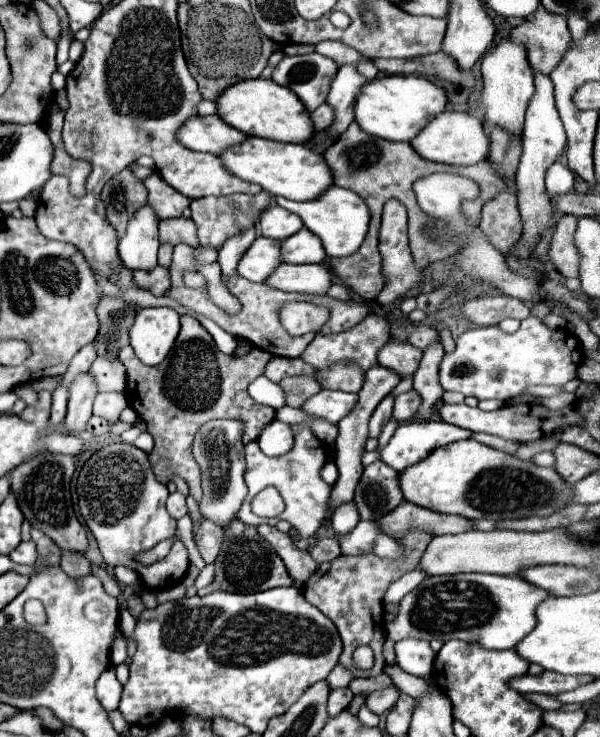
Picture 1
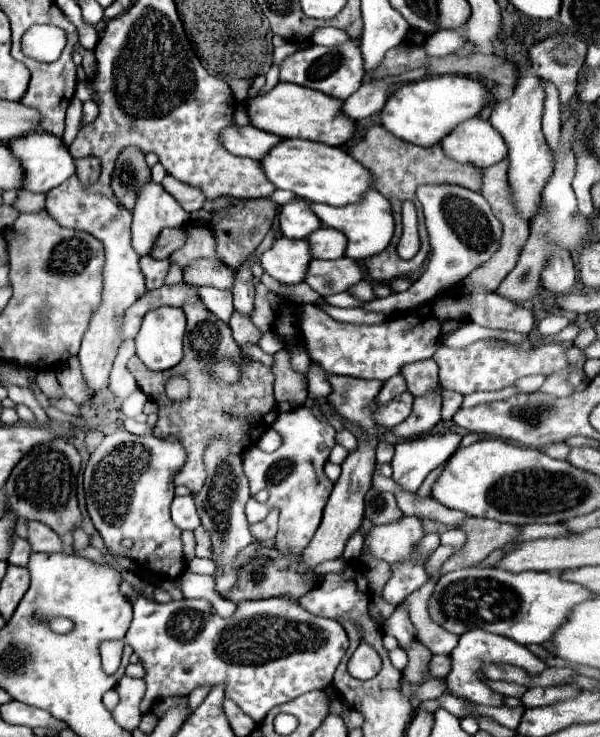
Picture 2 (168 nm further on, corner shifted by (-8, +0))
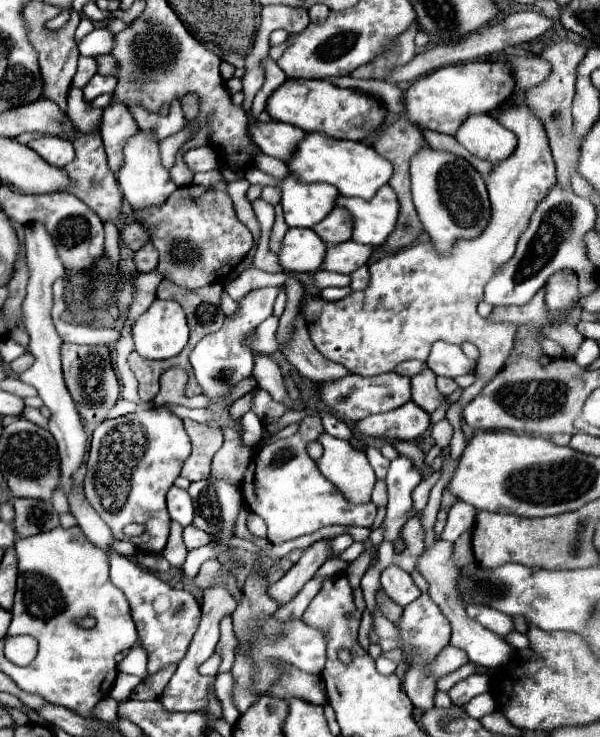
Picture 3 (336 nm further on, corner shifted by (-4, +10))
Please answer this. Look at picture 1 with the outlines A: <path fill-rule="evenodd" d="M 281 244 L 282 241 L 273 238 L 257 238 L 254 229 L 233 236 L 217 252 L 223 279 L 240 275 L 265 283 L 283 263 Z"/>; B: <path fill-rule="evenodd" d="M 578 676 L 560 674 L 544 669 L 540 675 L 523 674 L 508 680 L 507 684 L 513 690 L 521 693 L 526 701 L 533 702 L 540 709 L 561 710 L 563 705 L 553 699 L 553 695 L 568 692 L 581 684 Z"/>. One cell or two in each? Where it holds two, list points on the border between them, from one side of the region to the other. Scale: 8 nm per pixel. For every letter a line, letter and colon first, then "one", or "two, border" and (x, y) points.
A: two, border (256, 237), (239, 259), (236, 268), (238, 274)
B: two, border (521, 693), (540, 692), (551, 696)

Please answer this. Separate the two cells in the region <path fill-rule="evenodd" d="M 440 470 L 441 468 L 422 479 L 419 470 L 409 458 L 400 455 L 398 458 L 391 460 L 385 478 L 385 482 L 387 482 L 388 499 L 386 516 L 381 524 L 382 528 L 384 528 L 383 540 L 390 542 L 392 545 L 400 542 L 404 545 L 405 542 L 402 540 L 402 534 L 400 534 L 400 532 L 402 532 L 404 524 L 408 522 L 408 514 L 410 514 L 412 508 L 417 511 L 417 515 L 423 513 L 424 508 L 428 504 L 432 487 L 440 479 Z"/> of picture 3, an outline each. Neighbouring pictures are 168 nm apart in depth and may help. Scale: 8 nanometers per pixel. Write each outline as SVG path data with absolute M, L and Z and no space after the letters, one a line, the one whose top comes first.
M402 455L398 456L398 458L391 460L390 467L385 478L385 482L387 482L387 491L388 491L388 499L387 499L387 511L384 521L381 526L384 528L384 539L386 542L390 542L390 544L398 544L402 542L404 545L404 540L402 540L402 527L404 524L408 522L410 514L410 510L412 510L414 504L412 500L412 492L420 484L421 474L417 467L413 464L412 460Z
M440 470L428 474L424 479L420 480L420 484L412 492L413 508L417 511L417 515L423 513L424 508L428 504L432 487L440 479Z

